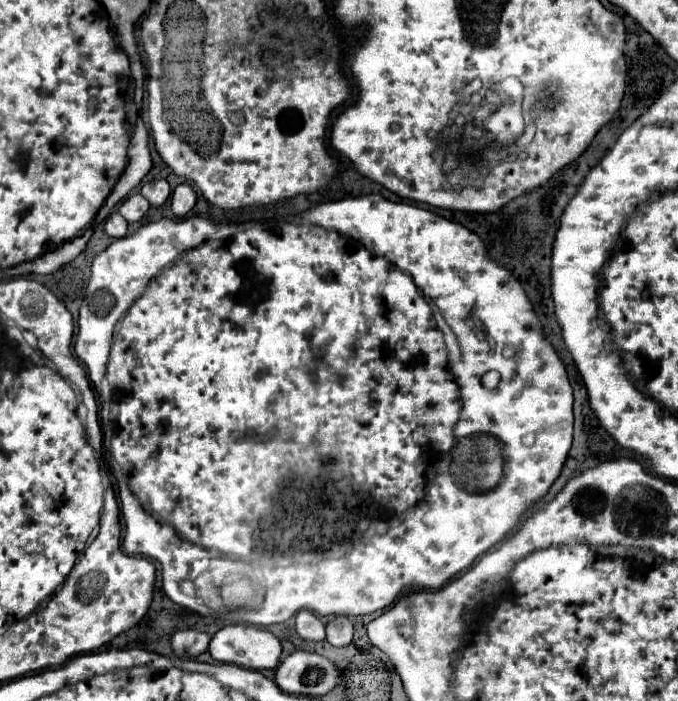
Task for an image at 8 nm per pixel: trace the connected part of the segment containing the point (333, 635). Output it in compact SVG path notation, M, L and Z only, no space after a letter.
M335 617L327 623L327 641L333 647L345 647L353 641L353 623L347 617Z

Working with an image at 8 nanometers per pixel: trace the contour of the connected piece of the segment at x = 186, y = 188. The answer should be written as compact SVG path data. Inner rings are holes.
M187 183L177 185L173 195L171 195L171 209L173 209L173 213L177 217L185 217L193 209L195 199L197 199L197 195L195 195L191 185L187 185Z

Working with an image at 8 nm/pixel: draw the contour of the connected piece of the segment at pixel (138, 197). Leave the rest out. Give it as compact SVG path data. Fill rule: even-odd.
M135 193L135 195L129 195L125 201L123 201L123 205L119 207L119 213L129 221L129 223L133 223L133 221L141 221L143 217L145 217L145 213L149 211L149 201L141 195L141 193Z

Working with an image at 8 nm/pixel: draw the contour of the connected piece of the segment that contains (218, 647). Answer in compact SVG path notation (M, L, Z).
M227 625L219 629L209 645L209 653L217 663L231 663L245 669L275 669L281 657L279 639L255 625Z

